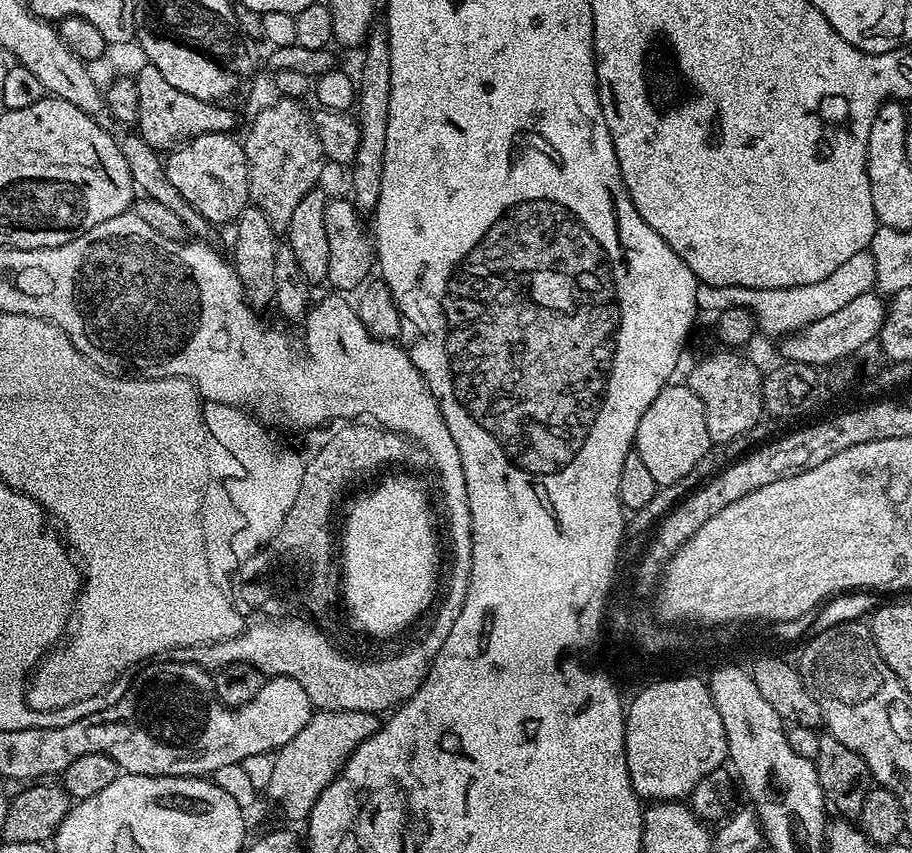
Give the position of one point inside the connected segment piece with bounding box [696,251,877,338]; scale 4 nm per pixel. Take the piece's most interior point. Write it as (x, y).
(857, 275)

